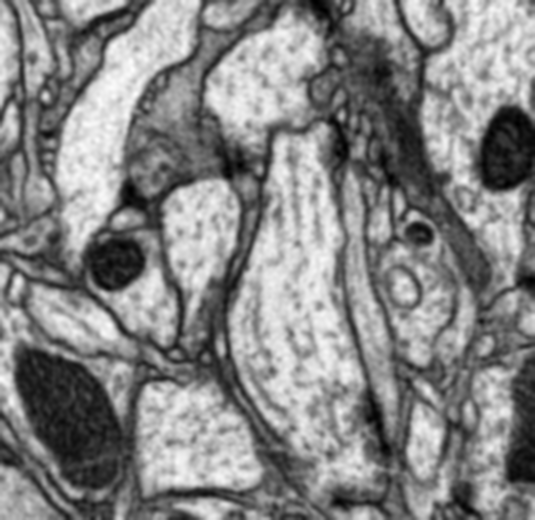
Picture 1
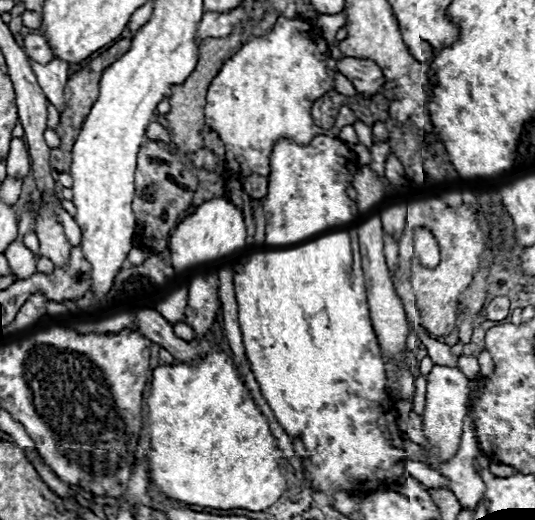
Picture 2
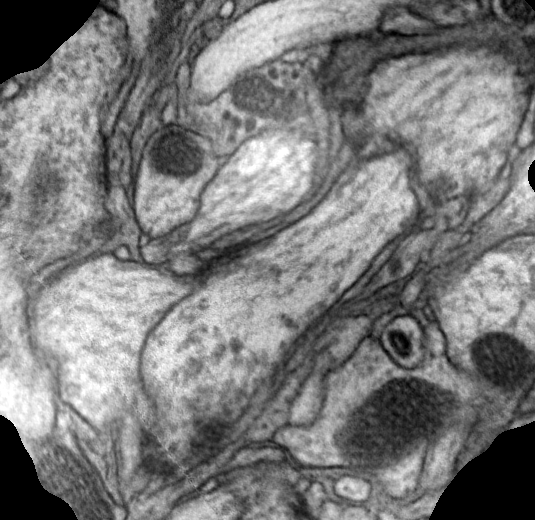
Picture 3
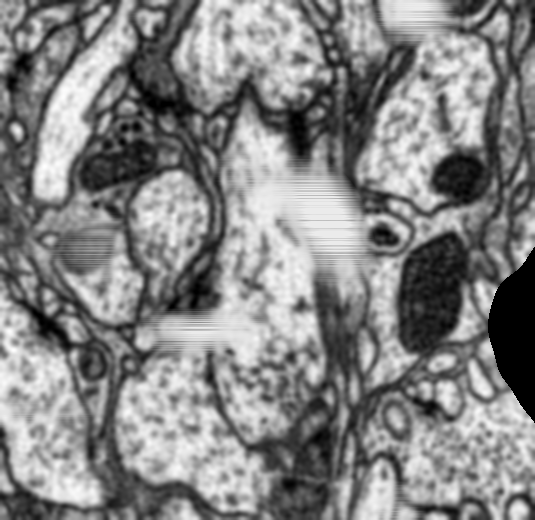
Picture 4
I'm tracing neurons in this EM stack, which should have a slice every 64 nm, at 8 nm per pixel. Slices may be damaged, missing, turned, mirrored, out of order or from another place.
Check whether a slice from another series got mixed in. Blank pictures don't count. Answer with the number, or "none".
none

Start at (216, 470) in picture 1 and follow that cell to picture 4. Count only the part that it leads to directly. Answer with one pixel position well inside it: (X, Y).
(171, 432)

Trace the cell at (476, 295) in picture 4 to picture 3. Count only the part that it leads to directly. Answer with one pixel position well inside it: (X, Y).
(439, 463)

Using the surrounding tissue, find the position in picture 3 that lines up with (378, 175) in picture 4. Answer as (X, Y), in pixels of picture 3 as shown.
(445, 300)

